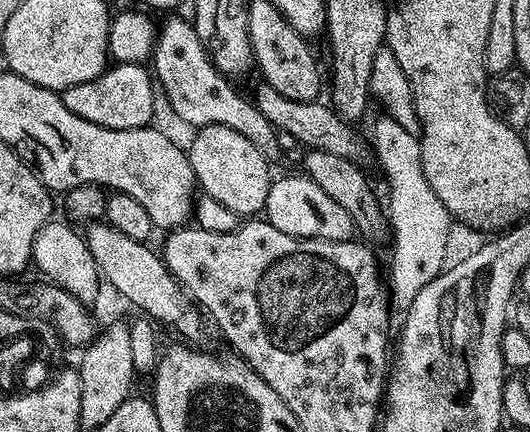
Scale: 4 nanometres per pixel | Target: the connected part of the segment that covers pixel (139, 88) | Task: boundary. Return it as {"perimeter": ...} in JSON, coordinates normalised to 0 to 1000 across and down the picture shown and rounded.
{"perimeter":[[[215,148],[211,155],[200,157],[198,167],[187,171],[179,183],[164,183],[164,192],[142,192],[142,201],[113,208],[113,218],[126,257],[142,257],[142,266],[149,266],[149,275],[187,285],[187,294],[204,299],[260,299],[287,282],[289,206],[292,215],[291,181],[274,150]]]}

